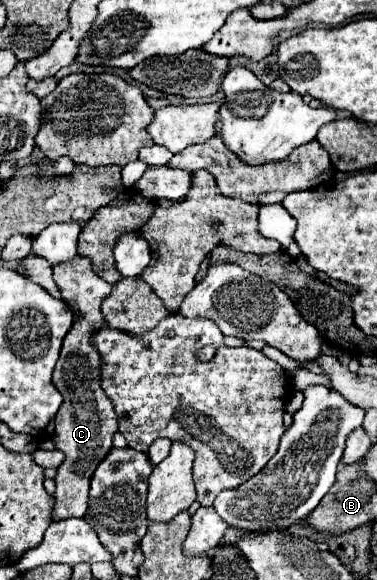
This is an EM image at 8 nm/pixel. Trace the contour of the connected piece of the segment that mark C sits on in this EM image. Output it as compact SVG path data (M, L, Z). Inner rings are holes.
M74 256L64 264L54 264L52 272L54 282L60 288L62 300L70 308L78 308L78 316L64 338L52 378L54 386L64 398L64 404L56 414L56 432L52 436L54 446L66 454L66 460L60 464L58 474L54 478L56 492L52 520L58 522L64 518L82 518L86 514L90 478L100 460L112 448L112 436L118 430L118 416L114 412L112 400L108 400L108 394L100 386L100 354L92 344L94 334L108 326L104 322L100 306L106 300L108 292L112 292L112 286L100 276L96 276L96 272L92 270L92 260L88 260L86 256Z

